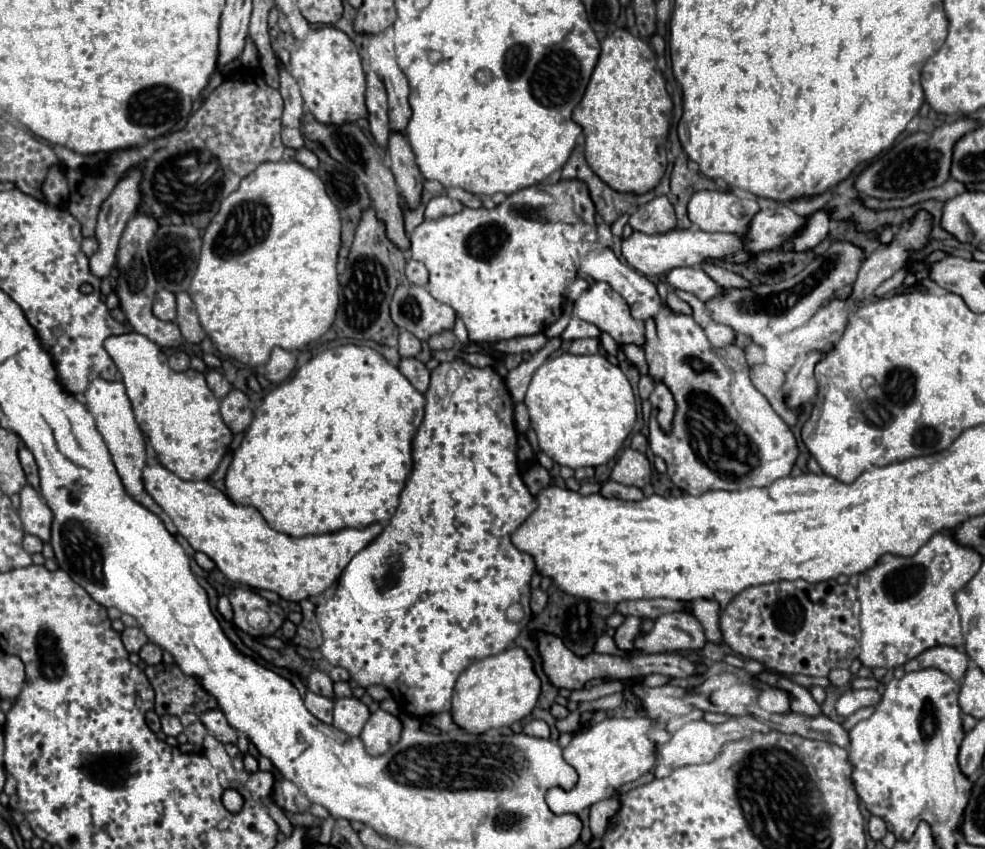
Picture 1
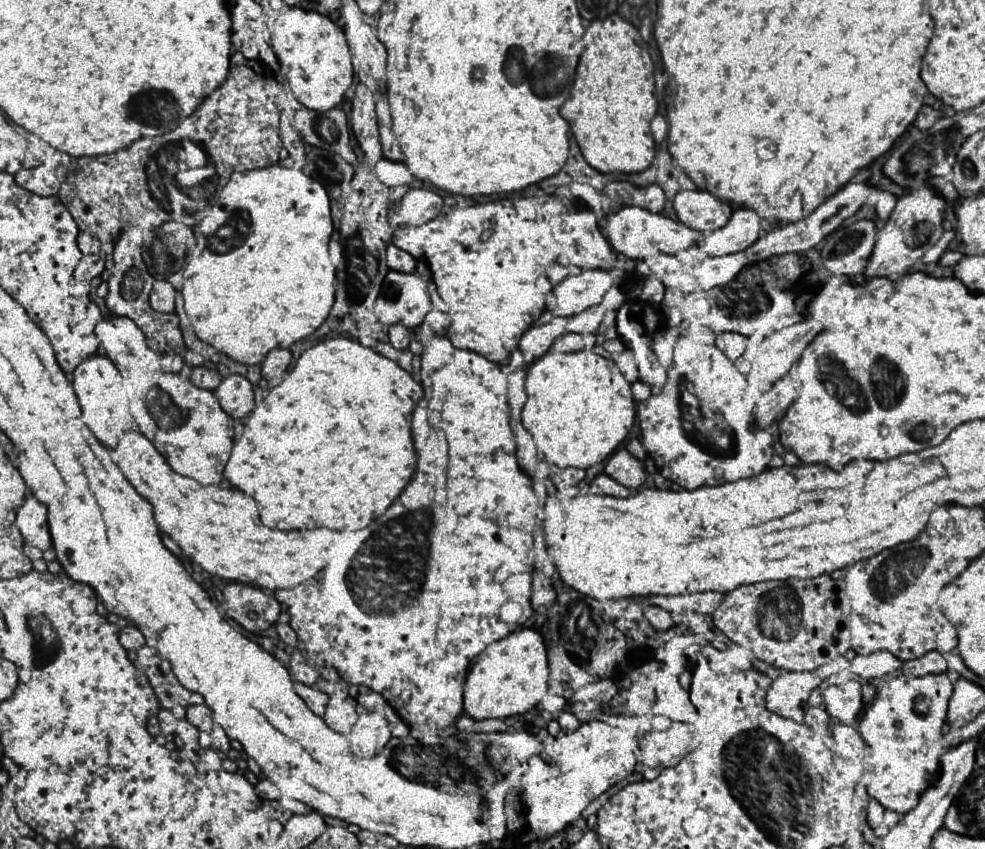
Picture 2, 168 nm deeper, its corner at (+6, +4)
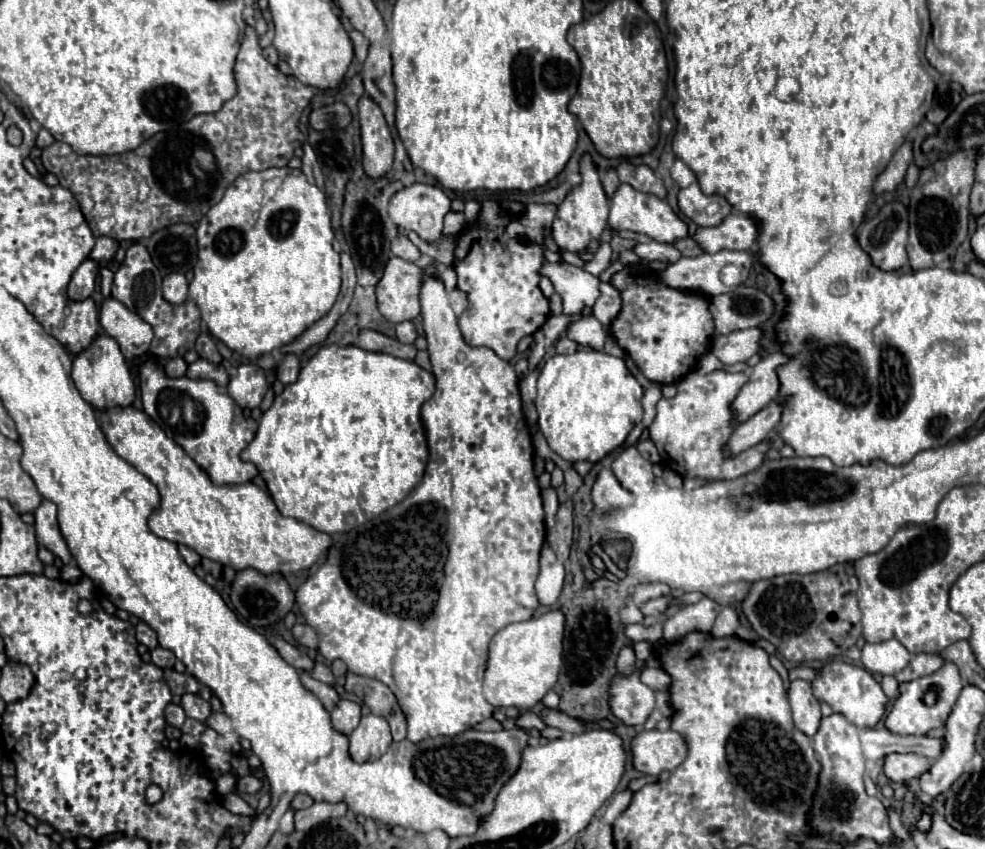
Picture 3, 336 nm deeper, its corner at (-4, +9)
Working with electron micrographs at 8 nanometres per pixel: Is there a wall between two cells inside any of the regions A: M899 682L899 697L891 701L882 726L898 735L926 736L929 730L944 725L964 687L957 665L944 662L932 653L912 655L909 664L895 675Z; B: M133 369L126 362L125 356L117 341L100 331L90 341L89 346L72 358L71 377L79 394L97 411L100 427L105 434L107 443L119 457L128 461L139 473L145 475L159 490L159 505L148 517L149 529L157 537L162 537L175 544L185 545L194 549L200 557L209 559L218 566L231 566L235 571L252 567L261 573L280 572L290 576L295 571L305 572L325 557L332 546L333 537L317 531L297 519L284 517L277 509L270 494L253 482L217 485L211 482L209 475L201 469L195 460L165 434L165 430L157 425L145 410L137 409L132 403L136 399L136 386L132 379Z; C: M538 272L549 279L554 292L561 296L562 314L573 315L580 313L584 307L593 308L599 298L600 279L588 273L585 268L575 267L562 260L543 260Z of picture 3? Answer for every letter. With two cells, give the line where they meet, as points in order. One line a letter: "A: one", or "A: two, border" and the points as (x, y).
A: two, border (944, 662), (933, 672), (899, 684)
B: two, border (131, 404), (127, 406), (113, 405), (97, 411)
C: one

